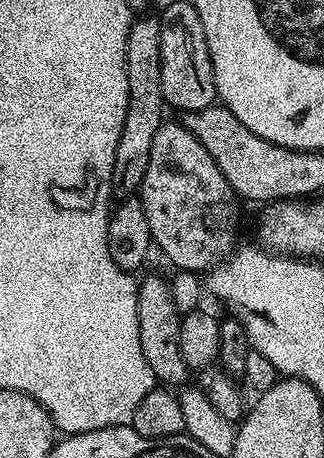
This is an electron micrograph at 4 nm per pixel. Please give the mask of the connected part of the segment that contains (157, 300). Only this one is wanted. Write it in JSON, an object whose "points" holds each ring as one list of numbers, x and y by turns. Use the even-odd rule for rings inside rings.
{"points":[[149,276,137,285,137,317,139,318,139,346,143,346,143,358,147,358,147,366,151,366,154,381,165,386,184,385,185,379,190,379,191,370,187,362,183,362,183,350,179,350,179,330,181,329,182,313,173,301,173,289,170,281,161,276]]}

